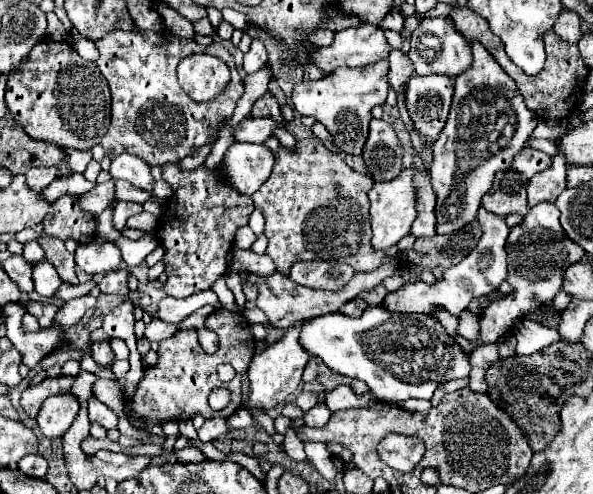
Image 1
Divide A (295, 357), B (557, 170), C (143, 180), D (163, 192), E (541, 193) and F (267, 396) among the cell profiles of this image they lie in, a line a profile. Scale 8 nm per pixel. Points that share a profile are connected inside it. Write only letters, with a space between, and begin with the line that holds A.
A F
B E
C
D

